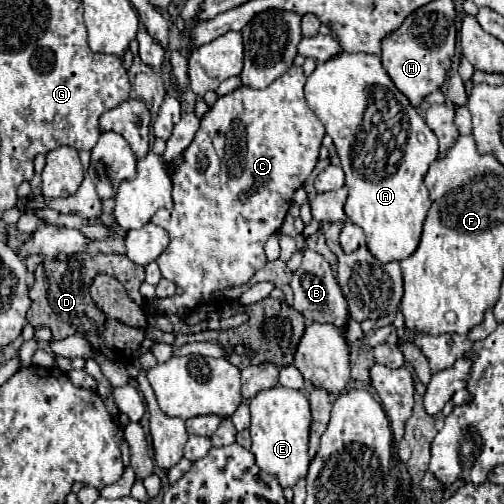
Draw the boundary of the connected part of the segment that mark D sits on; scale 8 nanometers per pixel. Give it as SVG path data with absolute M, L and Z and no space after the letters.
M95 255L89 261L45 261L35 267L35 283L29 291L33 305L27 311L27 321L33 327L49 327L53 331L53 339L65 339L69 335L81 335L85 337L91 347L105 355L107 359L119 361L119 363L129 363L129 359L135 355L139 349L141 341L145 339L145 331L125 327L123 323L115 319L107 319L91 301L89 297L89 287L95 275L99 273L109 273L117 281L127 287L127 295L133 301L143 301L139 287L141 281L145 281L145 269L141 265L135 265L133 261L127 259L127 255Z

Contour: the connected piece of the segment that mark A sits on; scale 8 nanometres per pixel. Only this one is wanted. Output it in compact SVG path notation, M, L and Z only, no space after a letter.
M339 53L335 59L329 59L325 61L323 65L319 63L315 67L315 71L309 75L307 83L305 83L305 99L307 99L307 105L311 107L311 111L319 117L319 121L325 125L325 131L327 135L333 139L333 145L337 149L337 155L341 159L341 167L345 171L345 187L349 191L349 197L347 197L347 203L345 203L345 215L351 223L359 225L365 235L367 235L367 245L369 245L369 251L381 261L381 263L389 263L389 261L403 261L407 259L419 245L421 241L421 233L423 233L423 223L425 223L425 217L427 217L427 211L431 207L431 201L429 201L429 193L427 193L427 187L423 183L431 163L437 159L437 137L435 133L427 127L427 123L423 121L423 117L417 113L417 109L409 103L409 99L395 87L395 83L391 81L391 77L387 75L385 67L381 65L381 57L377 55L367 55L367 53Z

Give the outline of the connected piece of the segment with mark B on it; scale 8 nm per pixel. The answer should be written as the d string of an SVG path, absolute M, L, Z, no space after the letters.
M305 249L303 251L303 263L301 267L293 273L291 279L291 289L293 289L293 297L295 303L293 307L303 313L303 317L311 319L311 321L323 321L323 323L335 323L337 327L345 327L347 323L347 301L341 293L341 287L337 285L329 263L325 261L323 255L319 255L313 249Z

